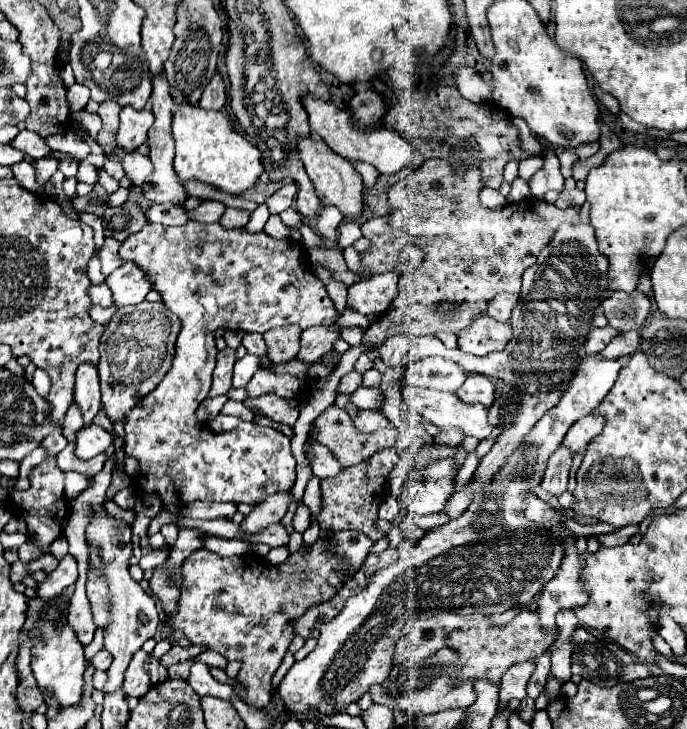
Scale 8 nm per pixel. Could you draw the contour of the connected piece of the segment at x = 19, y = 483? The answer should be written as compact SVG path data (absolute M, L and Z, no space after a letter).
M39 446L28 454L19 464L19 477L13 486L14 490L26 490L29 488L29 482L27 482L29 470L34 466L37 466L47 457L47 451Z

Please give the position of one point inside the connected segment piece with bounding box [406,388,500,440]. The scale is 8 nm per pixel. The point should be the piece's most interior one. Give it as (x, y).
(443, 407)

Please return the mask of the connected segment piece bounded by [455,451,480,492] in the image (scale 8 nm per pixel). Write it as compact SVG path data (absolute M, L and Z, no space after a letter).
M475 451L468 454L465 462L461 466L457 476L456 476L456 488L455 491L458 492L464 488L468 481L472 478L478 464L479 459Z

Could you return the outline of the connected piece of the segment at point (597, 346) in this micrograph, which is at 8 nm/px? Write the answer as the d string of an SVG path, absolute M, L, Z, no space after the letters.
M610 326L592 328L592 332L588 334L588 340L586 340L586 352L588 352L588 354L592 354L592 352L602 352L604 346L606 346L614 336L618 336L618 330L612 330Z

